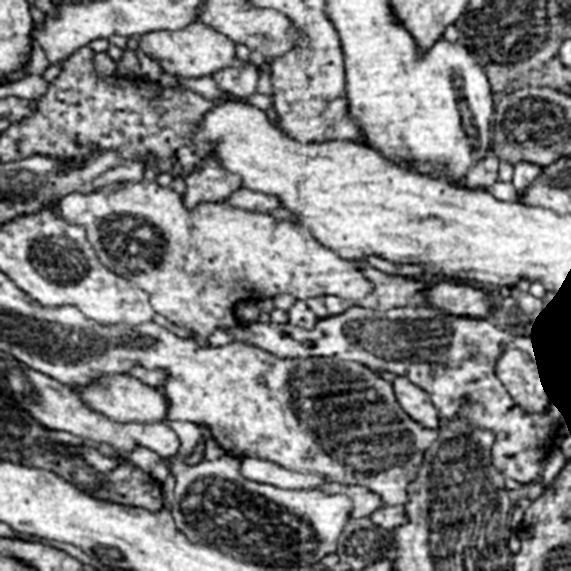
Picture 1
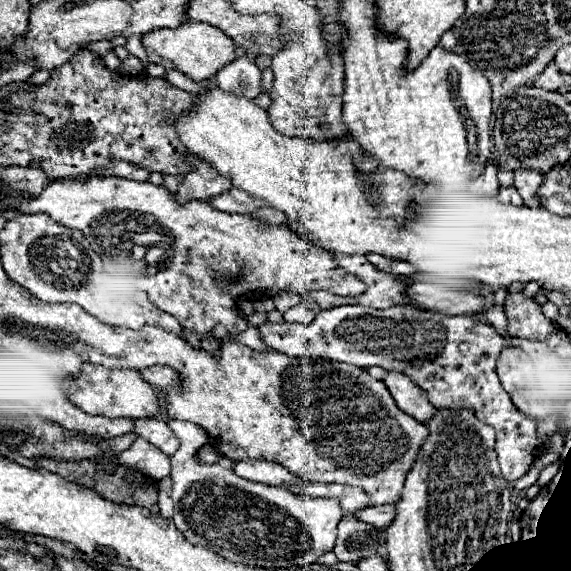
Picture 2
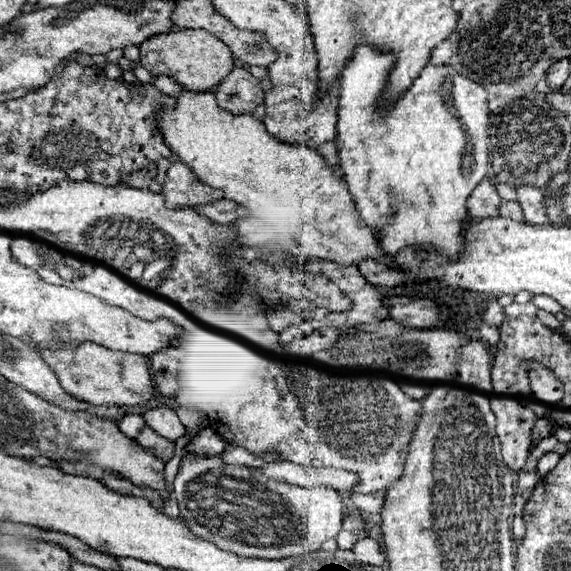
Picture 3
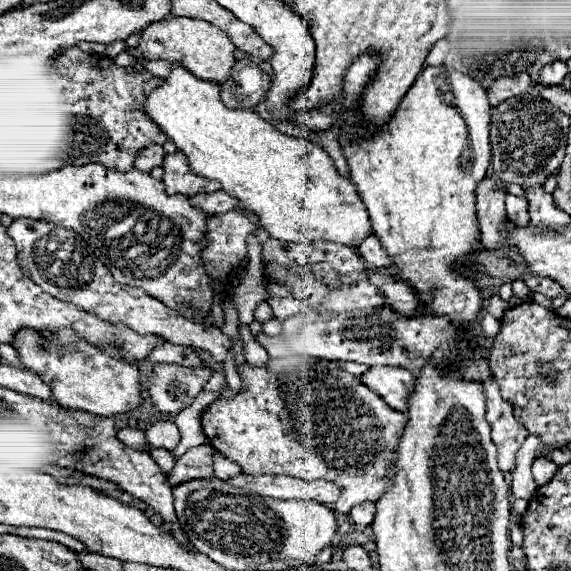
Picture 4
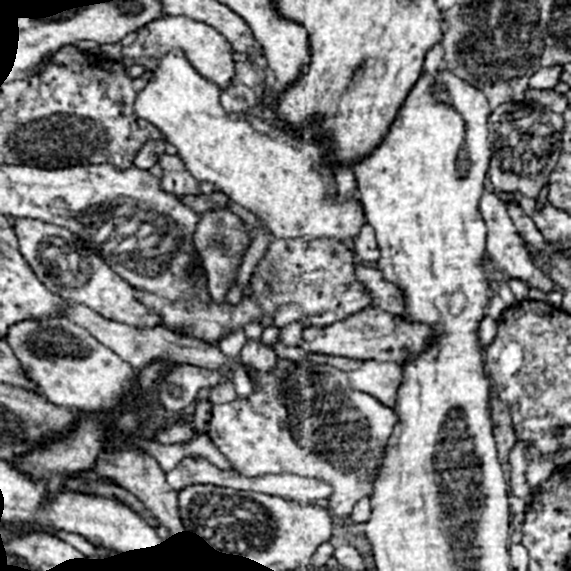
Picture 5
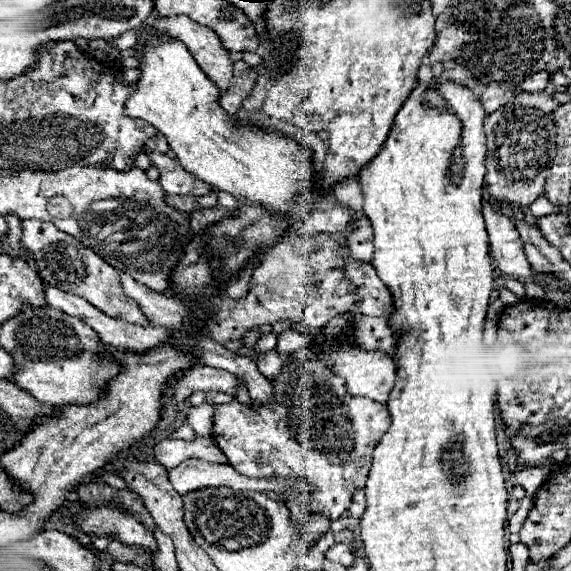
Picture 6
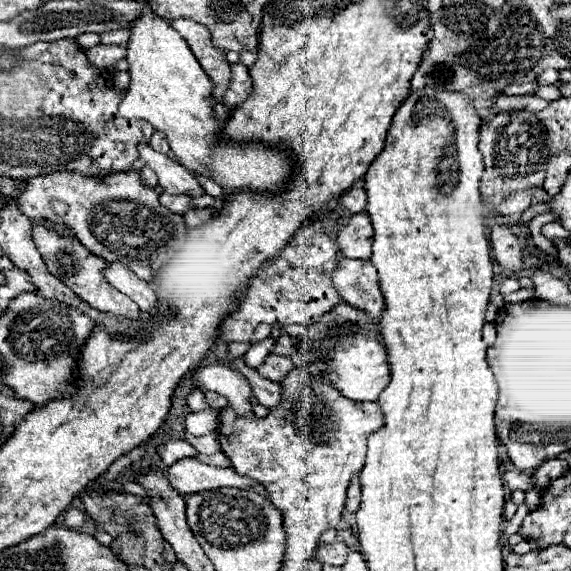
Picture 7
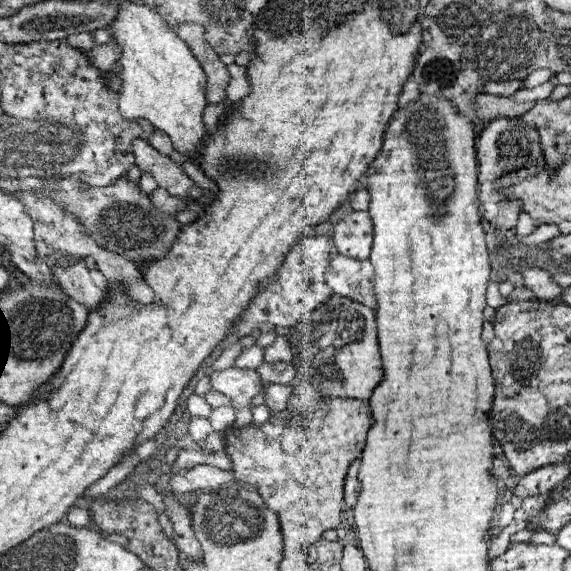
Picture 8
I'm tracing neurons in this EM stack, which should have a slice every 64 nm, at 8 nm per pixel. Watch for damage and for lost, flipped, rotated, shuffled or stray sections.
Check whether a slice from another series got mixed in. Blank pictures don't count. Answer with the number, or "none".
none

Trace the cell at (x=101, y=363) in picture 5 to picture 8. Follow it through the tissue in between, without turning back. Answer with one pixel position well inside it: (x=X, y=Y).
(x=36, y=324)

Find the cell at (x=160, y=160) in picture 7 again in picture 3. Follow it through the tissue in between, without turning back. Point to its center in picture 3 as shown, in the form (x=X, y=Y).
(x=180, y=188)

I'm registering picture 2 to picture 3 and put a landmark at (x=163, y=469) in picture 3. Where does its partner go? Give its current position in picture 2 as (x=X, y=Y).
(x=160, y=480)

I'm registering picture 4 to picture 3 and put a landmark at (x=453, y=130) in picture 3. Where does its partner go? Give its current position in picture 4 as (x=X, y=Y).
(x=455, y=122)

